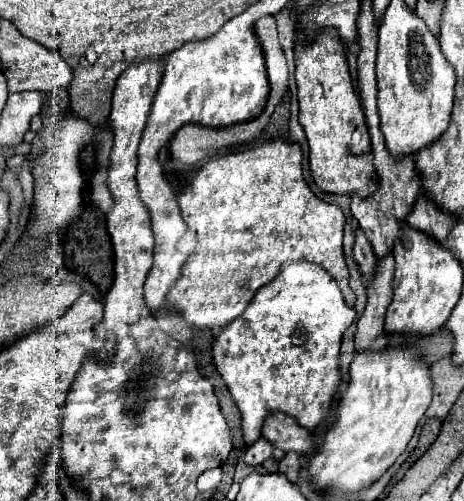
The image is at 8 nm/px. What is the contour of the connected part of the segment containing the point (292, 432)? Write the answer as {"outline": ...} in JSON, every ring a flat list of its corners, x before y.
{"outline":[[276,412,274,416,270,414,264,420,262,426,262,436,266,440,272,442,272,446,280,448,282,452,298,452,298,454,306,454,308,450,314,448,312,442,312,434,298,426,298,422,282,412]]}

